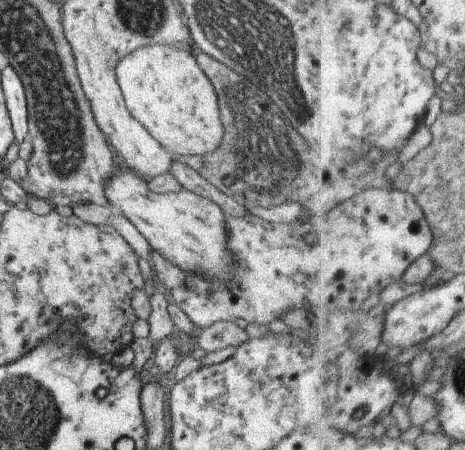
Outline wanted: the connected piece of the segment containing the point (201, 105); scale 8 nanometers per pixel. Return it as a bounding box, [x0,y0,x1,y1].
[114,43,224,159]

